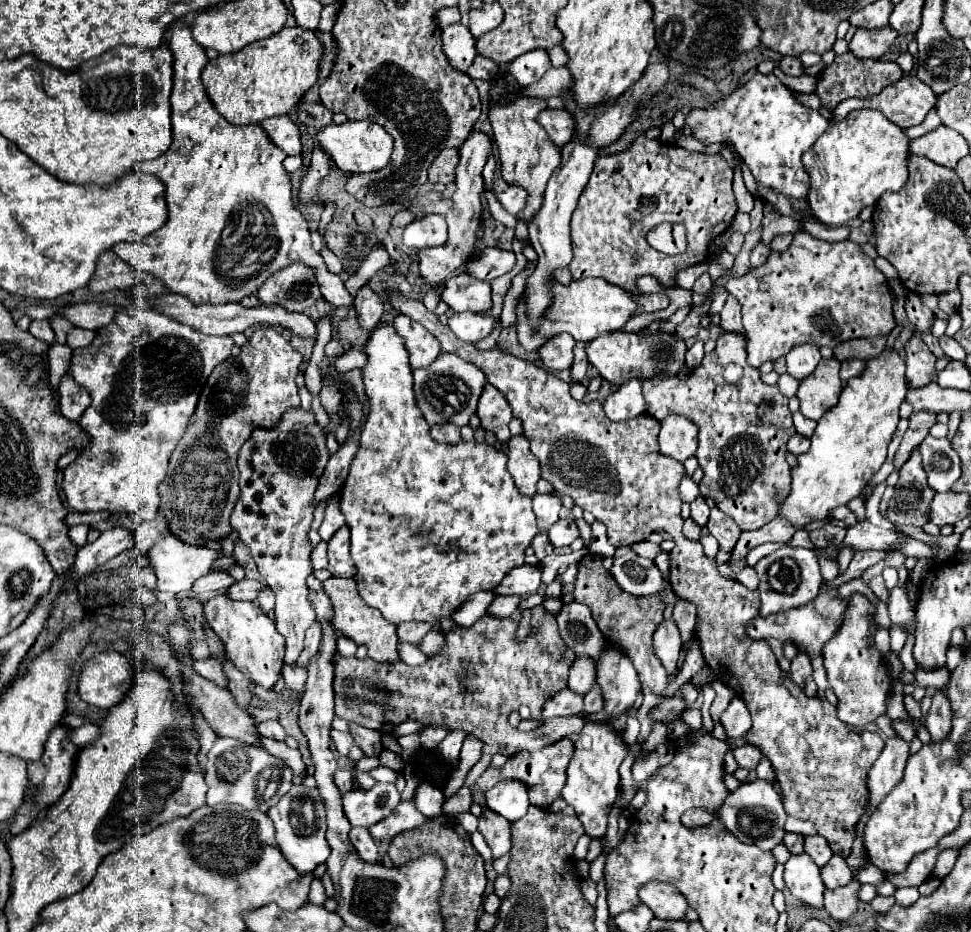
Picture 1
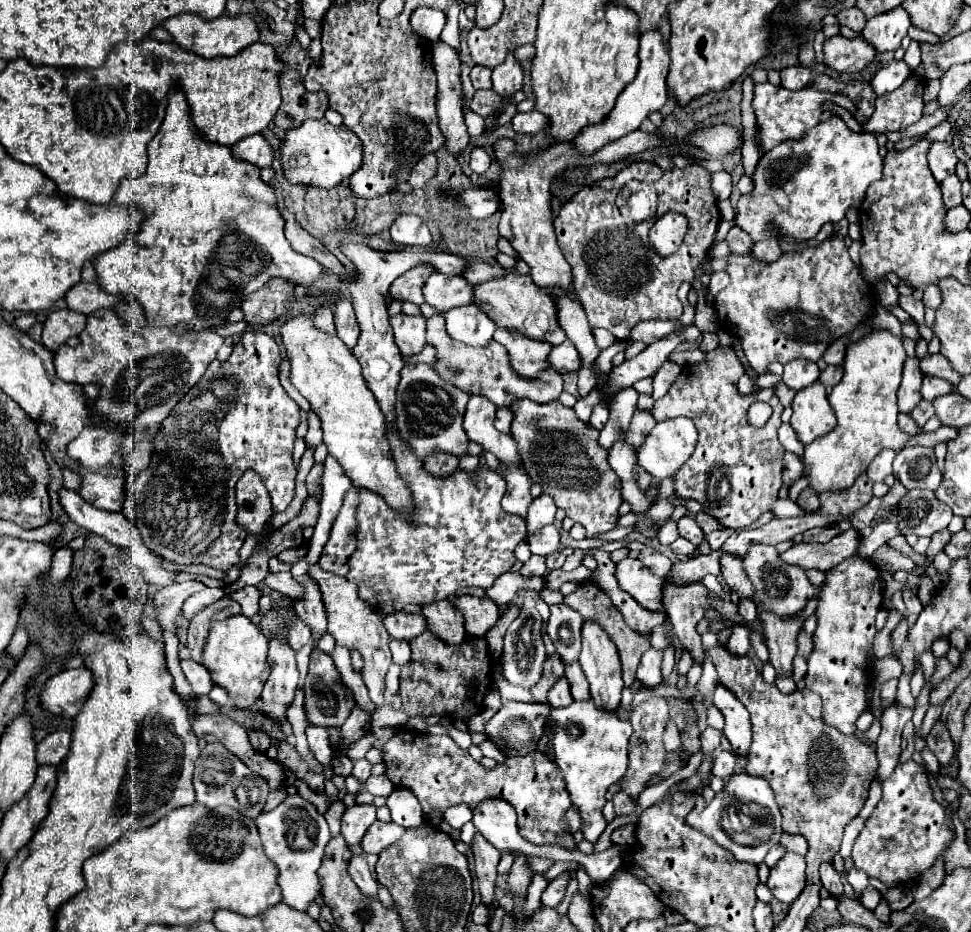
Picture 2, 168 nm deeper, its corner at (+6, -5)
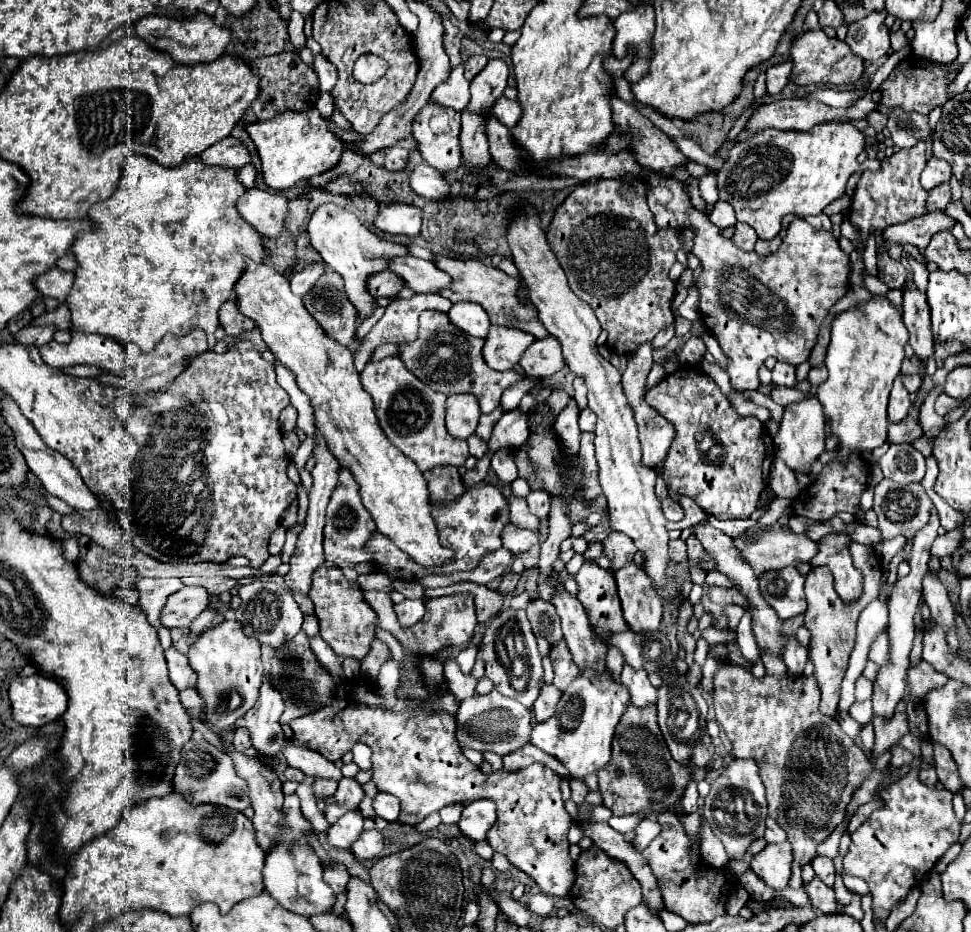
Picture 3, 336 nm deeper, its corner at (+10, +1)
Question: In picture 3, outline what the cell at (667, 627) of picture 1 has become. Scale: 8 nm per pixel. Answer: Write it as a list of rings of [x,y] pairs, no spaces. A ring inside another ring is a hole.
[[[623,666],[621,678],[619,678],[631,692],[631,704],[637,708],[643,708],[647,704],[657,702],[657,690],[651,686],[645,670],[633,670],[631,666]]]

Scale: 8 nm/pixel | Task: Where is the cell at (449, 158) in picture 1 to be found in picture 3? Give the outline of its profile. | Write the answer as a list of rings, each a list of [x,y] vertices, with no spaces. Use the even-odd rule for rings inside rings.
[[[391,146],[391,148],[383,150],[381,154],[383,154],[383,166],[391,172],[403,170],[403,166],[407,164],[407,158],[409,158],[409,150],[405,150],[401,146]]]

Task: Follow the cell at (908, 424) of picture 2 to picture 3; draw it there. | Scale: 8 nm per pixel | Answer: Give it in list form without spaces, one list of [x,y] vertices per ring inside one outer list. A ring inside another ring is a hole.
[[[907,416],[901,424],[897,422],[897,424],[889,424],[889,436],[887,436],[887,440],[893,444],[893,442],[913,442],[913,440],[917,440],[919,436],[923,434],[923,430],[921,430],[921,426],[919,426],[919,422],[917,422],[917,418],[915,416]]]

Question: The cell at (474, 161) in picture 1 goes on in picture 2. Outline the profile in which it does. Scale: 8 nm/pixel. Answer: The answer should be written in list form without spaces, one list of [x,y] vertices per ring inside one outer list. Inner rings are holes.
[[[417,264],[415,268],[407,270],[407,274],[399,276],[391,288],[389,288],[389,294],[393,298],[399,298],[399,300],[405,300],[405,302],[413,302],[417,306],[421,306],[425,302],[423,298],[423,286],[427,282],[427,278],[435,272],[435,266],[431,264]]]

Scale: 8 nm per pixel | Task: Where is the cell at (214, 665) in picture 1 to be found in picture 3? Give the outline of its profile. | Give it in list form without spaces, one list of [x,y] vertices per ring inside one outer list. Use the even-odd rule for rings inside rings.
[[[175,648],[165,650],[165,658],[167,658],[167,668],[169,668],[169,680],[177,690],[185,690],[185,688],[195,688],[197,678],[195,672],[191,670],[187,656],[177,652]]]

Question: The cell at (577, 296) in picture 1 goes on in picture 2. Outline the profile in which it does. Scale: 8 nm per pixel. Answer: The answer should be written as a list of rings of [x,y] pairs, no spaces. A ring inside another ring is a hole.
[[[509,274],[505,278],[489,280],[483,284],[475,286],[475,304],[483,306],[483,310],[489,314],[489,318],[511,332],[521,332],[525,337],[533,340],[549,340],[559,338],[561,328],[557,326],[557,298],[559,296],[571,296],[571,300],[579,300],[579,296],[571,290],[565,292],[563,288],[553,288],[545,290],[533,282],[531,276],[521,276],[521,274]],[[553,334],[553,336],[551,336]]]

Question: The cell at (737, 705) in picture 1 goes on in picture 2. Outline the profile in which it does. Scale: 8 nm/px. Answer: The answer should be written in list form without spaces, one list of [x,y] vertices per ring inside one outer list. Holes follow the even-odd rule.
[[[711,726],[701,734],[701,752],[703,752],[705,760],[711,760],[711,752],[721,744],[721,736],[723,736],[723,732],[717,728],[711,728]]]

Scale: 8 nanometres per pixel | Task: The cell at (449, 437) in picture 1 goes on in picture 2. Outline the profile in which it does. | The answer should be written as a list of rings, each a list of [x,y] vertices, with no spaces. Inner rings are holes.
[[[433,452],[431,456],[425,458],[425,468],[433,474],[433,476],[449,476],[457,466],[457,458],[453,454],[447,452]]]

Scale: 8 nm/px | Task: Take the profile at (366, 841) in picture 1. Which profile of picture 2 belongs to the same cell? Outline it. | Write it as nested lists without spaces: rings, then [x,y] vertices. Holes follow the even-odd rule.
[[[351,856],[349,874],[355,880],[355,884],[361,888],[363,894],[369,894],[369,896],[377,894],[377,882],[371,876],[371,870],[369,870],[369,864],[367,864],[365,856]]]

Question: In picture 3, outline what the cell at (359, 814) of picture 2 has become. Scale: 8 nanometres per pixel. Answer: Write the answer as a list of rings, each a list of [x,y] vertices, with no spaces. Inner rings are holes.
[[[351,812],[339,818],[329,830],[327,830],[327,844],[333,848],[349,850],[351,844],[361,836],[363,832],[363,816],[361,812]]]

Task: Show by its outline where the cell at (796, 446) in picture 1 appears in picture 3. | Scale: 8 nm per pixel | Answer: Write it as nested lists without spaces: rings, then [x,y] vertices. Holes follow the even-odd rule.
[[[775,460],[771,466],[769,488],[773,490],[777,498],[795,498],[799,494],[799,484],[797,484],[795,474],[791,474],[787,466],[783,466],[783,462],[779,460]]]

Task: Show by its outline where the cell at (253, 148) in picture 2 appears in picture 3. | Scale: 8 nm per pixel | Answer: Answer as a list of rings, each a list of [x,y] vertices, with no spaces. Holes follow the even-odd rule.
[[[229,136],[213,144],[205,152],[201,152],[199,158],[205,166],[221,166],[221,168],[235,168],[235,170],[249,164],[247,148],[239,140]]]

